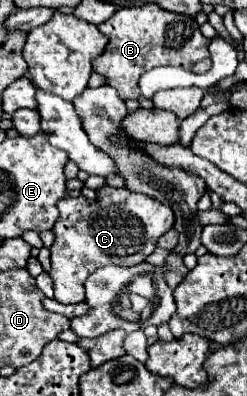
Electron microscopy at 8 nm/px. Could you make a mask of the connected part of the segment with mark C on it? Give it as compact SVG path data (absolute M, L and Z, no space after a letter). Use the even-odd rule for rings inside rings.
M105 186L101 190L97 190L97 198L89 200L85 196L65 196L59 204L59 220L53 226L53 234L55 234L55 242L51 246L51 270L49 276L53 280L53 290L55 290L55 298L63 304L77 304L81 300L85 300L85 280L89 274L93 274L97 268L107 266L107 264L115 264L115 266L135 266L139 262L143 262L155 248L157 248L157 240L161 234L165 234L171 226L173 226L173 212L169 210L169 206L157 202L155 198L149 198L145 194L137 194L131 190L123 190L123 188L113 188L113 186Z

